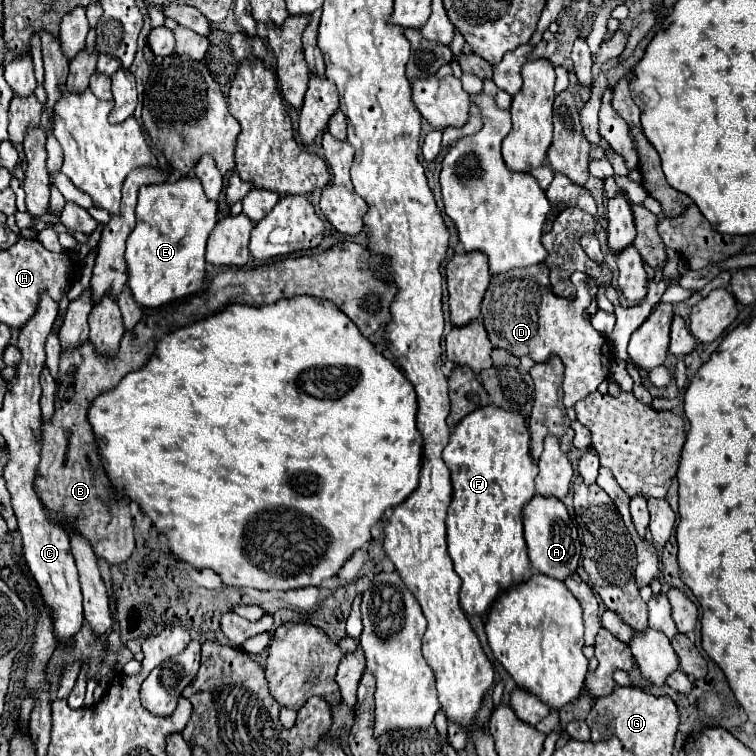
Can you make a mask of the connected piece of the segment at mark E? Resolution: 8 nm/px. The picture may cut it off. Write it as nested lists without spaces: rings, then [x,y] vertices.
[[[196,177],[174,183],[146,185],[138,193],[136,227],[126,243],[128,287],[140,307],[156,309],[198,293],[206,275],[206,241],[216,223],[216,203],[210,201]]]

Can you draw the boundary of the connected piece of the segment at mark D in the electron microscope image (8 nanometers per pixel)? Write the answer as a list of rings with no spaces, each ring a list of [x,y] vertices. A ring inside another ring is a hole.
[[[534,265],[524,269],[514,269],[492,277],[486,297],[482,301],[482,323],[488,331],[488,337],[494,347],[506,349],[516,357],[528,355],[534,363],[546,363],[552,355],[558,355],[566,365],[564,371],[564,405],[566,409],[574,407],[576,401],[586,399],[596,387],[610,377],[610,367],[602,365],[602,347],[606,341],[600,335],[590,319],[582,317],[582,311],[592,302],[587,283],[588,275],[574,272],[573,278],[577,289],[576,299],[560,299],[550,291],[548,267]],[[542,313],[548,313],[548,325],[542,321]]]

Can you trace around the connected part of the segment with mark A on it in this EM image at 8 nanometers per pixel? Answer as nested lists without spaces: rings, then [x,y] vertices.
[[[536,495],[524,507],[524,537],[528,543],[528,555],[532,561],[532,569],[544,573],[552,579],[564,581],[570,573],[576,573],[580,561],[580,539],[576,527],[568,515],[566,505],[556,497],[542,497]]]

